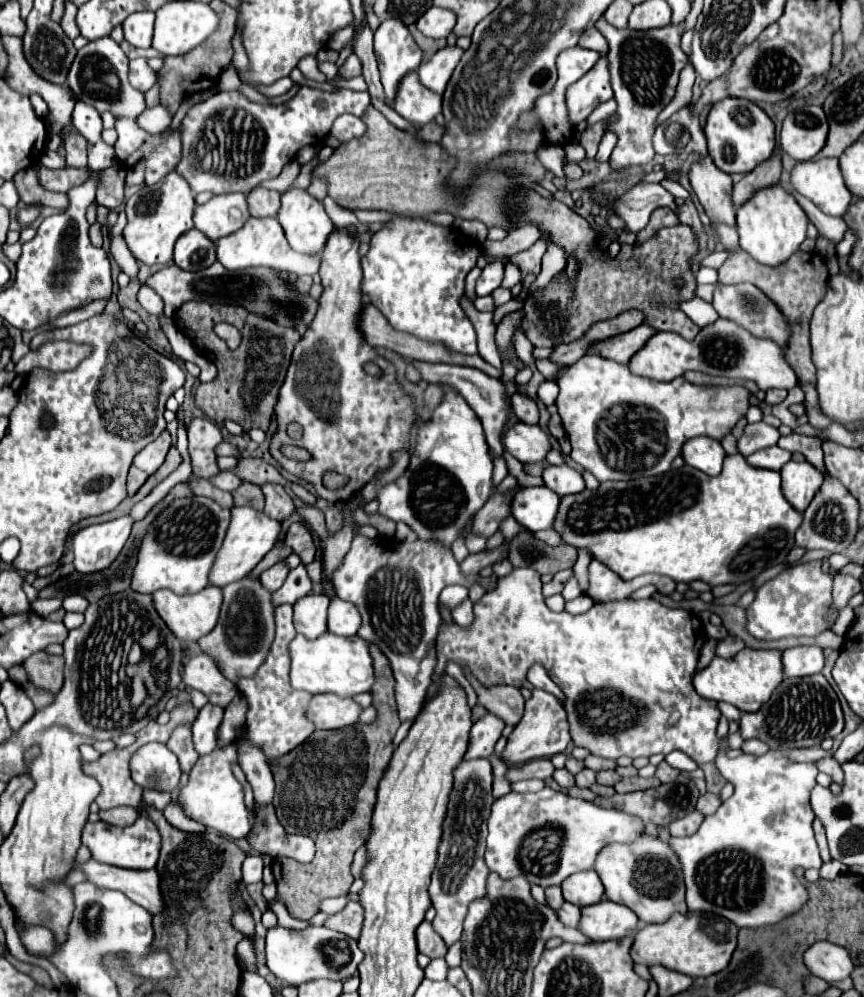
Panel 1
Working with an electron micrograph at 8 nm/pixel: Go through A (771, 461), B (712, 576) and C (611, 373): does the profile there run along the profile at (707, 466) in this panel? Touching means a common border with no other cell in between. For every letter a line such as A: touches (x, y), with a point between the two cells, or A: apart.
A: apart
B: touches (705, 472)
C: touches (697, 436)

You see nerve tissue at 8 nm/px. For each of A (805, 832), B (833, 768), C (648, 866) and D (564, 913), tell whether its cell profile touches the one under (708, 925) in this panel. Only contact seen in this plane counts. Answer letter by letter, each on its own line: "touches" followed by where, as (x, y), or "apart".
A: touches (716, 914)
B: apart
C: touches (666, 920)
D: apart

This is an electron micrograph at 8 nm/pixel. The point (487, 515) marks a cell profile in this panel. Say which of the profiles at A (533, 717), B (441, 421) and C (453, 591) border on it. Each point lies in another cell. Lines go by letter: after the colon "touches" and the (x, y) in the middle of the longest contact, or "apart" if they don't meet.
A: apart
B: touches (475, 513)
C: apart

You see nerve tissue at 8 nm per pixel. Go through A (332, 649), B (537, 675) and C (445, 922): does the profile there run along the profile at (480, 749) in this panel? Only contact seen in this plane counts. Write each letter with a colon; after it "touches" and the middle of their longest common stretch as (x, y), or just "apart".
A: apart
B: apart
C: touches (476, 758)

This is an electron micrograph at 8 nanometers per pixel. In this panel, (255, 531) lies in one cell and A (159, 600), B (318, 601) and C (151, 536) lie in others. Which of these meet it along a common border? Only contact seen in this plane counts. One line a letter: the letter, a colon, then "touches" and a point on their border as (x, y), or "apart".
A: touches (215, 585)
B: apart
C: touches (220, 548)

